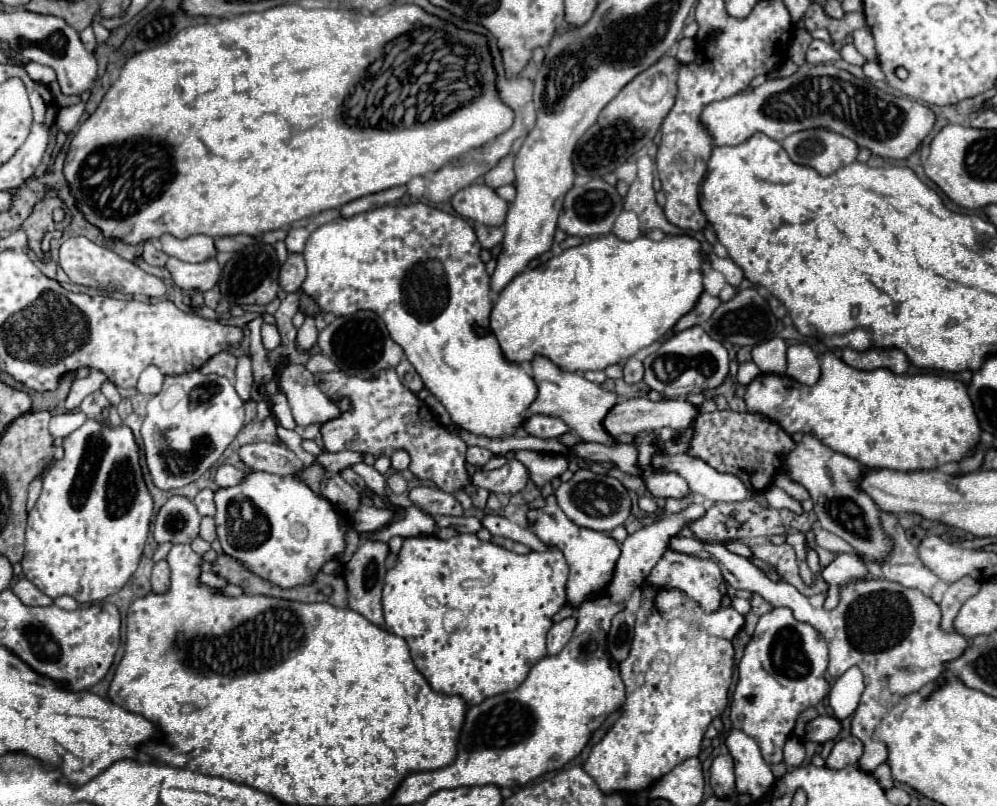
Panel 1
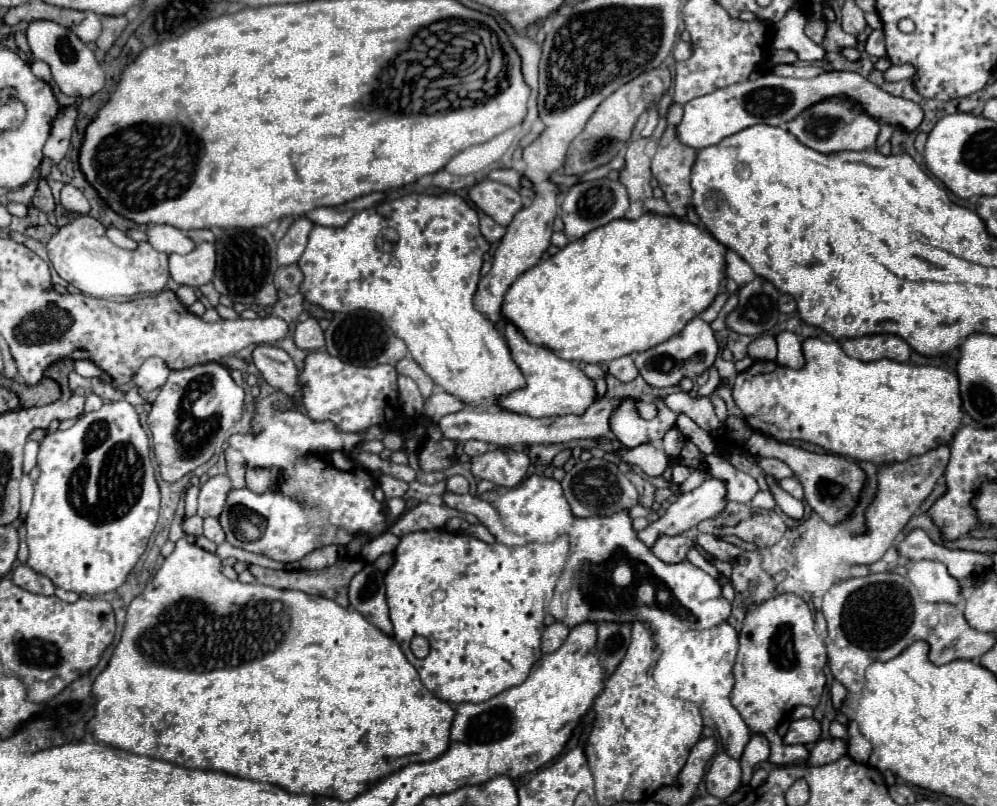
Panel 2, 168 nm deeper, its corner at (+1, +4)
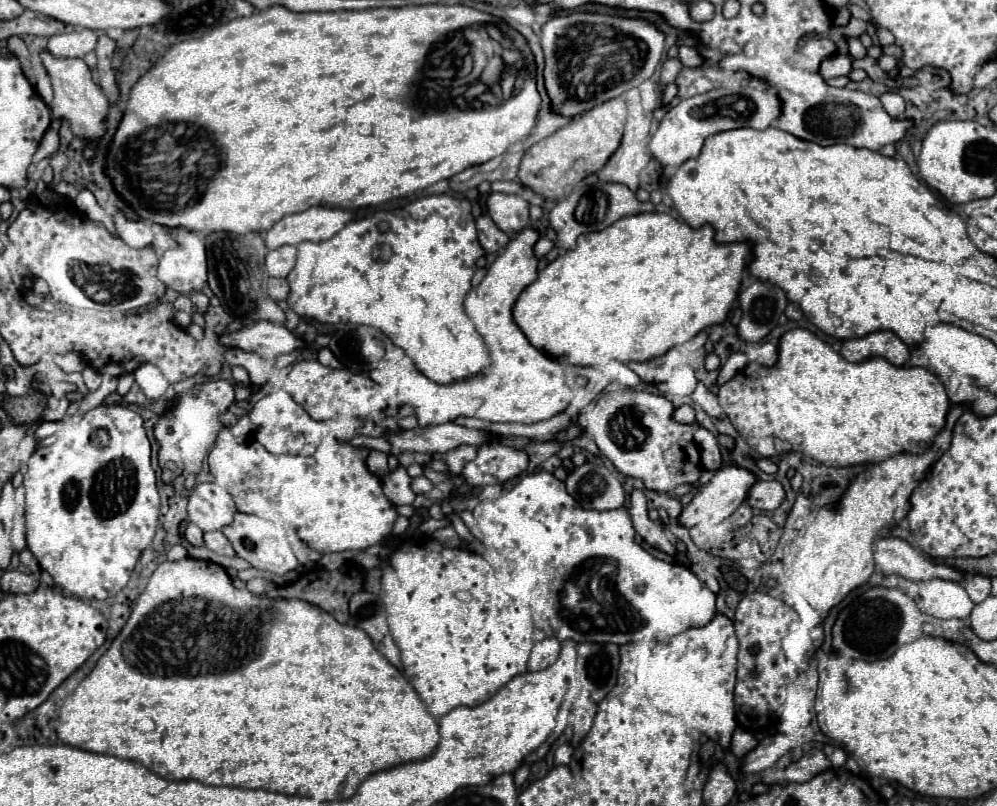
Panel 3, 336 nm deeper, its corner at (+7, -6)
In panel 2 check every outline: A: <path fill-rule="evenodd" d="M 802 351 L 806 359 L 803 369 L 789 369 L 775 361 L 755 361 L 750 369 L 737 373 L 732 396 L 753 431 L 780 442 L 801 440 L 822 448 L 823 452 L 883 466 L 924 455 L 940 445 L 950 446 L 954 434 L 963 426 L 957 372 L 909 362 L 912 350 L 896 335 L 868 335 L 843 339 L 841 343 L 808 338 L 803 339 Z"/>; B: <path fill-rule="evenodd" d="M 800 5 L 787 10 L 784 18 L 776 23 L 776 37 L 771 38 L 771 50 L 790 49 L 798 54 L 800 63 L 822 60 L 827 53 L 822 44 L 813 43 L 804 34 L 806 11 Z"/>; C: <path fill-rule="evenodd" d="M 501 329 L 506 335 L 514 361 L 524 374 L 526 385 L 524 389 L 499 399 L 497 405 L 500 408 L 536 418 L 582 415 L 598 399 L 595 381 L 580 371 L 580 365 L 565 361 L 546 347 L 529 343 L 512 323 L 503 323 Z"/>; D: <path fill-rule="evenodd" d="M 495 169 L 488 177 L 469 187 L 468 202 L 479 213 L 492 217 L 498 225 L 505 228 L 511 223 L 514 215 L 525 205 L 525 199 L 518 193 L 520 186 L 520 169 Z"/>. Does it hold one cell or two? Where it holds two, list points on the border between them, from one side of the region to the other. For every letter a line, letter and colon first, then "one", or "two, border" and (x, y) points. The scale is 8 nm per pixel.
A: two, border (841, 343), (841, 348), (849, 356), (859, 360), (891, 358), (899, 362), (908, 362)
B: one
C: one
D: two, border (486, 178), (508, 184), (516, 190)

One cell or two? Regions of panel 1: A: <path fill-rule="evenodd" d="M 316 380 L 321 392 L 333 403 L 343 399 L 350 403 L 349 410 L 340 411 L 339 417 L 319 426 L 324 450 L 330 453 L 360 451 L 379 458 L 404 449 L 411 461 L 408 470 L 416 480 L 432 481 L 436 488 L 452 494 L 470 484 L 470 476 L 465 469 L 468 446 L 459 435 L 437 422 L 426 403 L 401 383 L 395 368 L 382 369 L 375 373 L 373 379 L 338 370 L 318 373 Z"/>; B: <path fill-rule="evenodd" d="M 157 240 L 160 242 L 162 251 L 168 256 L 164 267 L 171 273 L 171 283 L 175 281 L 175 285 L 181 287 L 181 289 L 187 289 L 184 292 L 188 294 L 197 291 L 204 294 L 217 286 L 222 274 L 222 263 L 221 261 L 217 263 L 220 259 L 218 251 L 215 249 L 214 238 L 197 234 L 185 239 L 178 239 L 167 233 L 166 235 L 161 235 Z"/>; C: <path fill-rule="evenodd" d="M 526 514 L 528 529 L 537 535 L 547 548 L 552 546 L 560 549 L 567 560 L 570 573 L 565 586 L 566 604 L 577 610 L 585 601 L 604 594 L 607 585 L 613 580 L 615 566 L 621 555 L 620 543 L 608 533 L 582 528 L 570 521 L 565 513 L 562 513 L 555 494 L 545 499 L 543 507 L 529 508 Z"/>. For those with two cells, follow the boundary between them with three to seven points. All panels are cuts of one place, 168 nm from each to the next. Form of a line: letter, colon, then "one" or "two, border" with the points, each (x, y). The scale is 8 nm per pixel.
A: one
B: two, border (168, 256), (175, 256), (186, 262), (199, 262), (210, 256), (217, 257)
C: one

